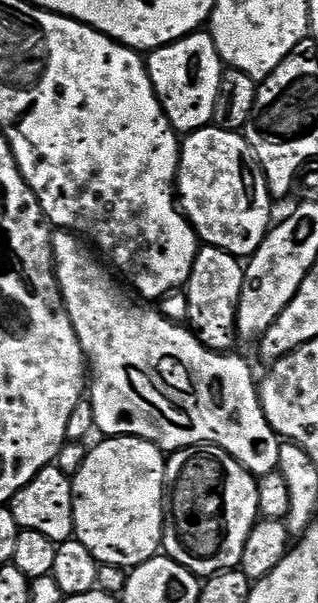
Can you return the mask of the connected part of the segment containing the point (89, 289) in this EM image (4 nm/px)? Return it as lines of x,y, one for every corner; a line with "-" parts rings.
58,229
53,232
52,242
58,288
62,291
66,312
88,360
88,401
94,410
95,428
99,432
102,430
101,434
106,437
140,437
156,444
163,453
211,443
240,461
240,465
255,477
277,471
283,440
272,429
272,425
268,425
256,375
254,379
253,369
238,353
208,349
194,336
189,326
166,319
153,306
126,299
125,293
114,284
115,276
109,270
106,272
81,247
83,244
79,236

